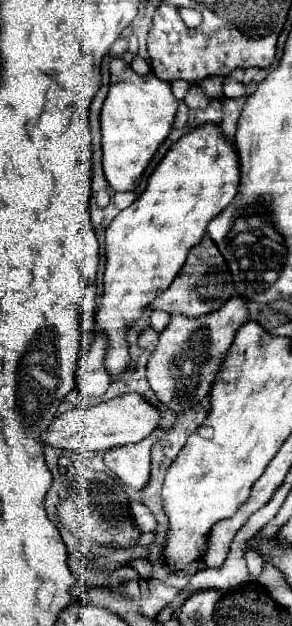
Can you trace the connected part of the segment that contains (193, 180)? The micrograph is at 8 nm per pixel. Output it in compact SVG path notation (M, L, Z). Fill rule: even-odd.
M201 126L191 134L185 134L177 140L161 164L155 168L147 182L147 190L135 200L127 210L121 210L107 228L107 264L103 276L103 294L99 306L95 308L93 328L87 328L83 334L83 344L91 344L97 334L103 334L107 340L105 352L105 370L111 378L121 376L121 372L129 364L129 342L127 330L143 316L145 308L155 300L155 296L171 284L171 280L179 274L181 266L187 260L189 250L199 244L205 234L207 224L233 200L239 186L239 158L235 156L233 144L229 144L217 126Z

